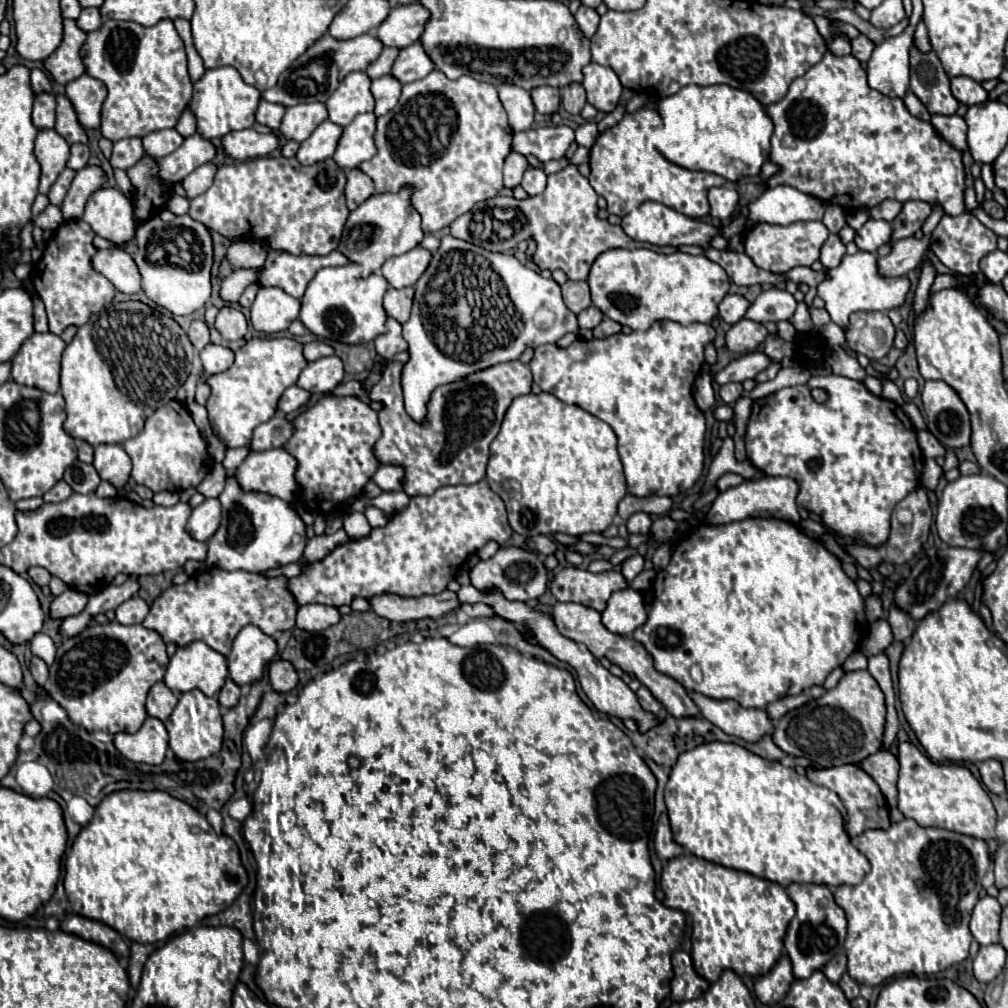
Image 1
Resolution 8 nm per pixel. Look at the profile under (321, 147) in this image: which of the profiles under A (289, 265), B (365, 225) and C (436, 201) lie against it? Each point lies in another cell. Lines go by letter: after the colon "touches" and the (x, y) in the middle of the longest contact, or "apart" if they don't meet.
A: apart
B: apart
C: apart

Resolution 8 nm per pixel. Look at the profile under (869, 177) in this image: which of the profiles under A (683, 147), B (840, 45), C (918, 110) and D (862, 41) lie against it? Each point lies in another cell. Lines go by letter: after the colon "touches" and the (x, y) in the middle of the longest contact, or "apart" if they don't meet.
A: touches (773, 130)
B: touches (837, 54)
C: touches (913, 114)
D: touches (856, 57)

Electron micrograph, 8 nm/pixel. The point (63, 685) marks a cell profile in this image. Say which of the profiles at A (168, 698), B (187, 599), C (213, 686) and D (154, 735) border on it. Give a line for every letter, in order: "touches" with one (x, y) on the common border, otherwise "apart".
A: touches (147, 694)
B: touches (156, 632)
C: touches (166, 668)
D: touches (131, 732)

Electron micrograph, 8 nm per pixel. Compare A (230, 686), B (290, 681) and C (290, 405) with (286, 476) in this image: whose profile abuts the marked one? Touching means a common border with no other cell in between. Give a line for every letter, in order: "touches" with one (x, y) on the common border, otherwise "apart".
A: apart
B: apart
C: apart

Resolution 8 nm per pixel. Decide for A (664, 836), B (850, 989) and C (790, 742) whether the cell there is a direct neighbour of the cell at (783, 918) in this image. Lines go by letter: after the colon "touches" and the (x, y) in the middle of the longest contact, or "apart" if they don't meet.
A: touches (675, 856)
B: apart
C: apart

